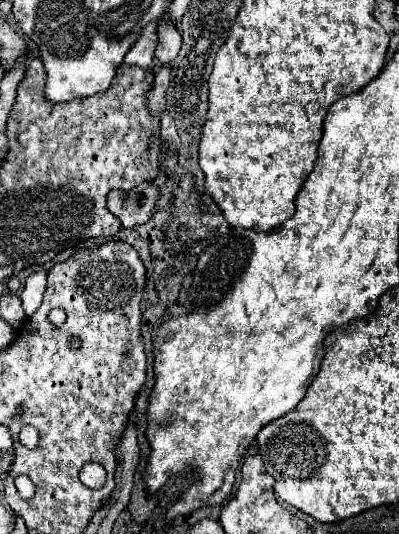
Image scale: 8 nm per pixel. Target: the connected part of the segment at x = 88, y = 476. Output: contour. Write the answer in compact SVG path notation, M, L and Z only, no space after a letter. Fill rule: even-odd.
M87 463L80 470L79 478L85 486L99 489L106 481L106 471L97 463Z

